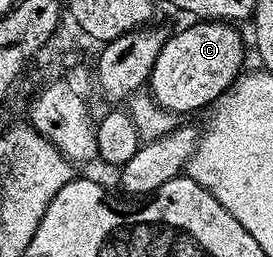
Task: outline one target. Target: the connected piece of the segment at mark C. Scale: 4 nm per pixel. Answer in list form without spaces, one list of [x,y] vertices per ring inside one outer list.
[[[201,20],[181,32],[172,32],[159,51],[147,81],[152,99],[173,114],[215,105],[242,75],[244,40],[236,28],[239,27],[222,20]]]

